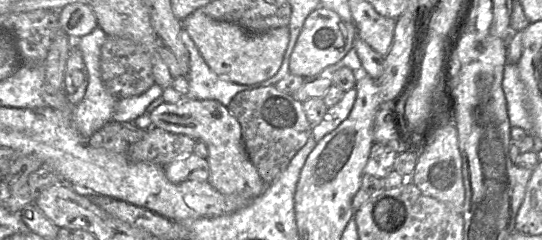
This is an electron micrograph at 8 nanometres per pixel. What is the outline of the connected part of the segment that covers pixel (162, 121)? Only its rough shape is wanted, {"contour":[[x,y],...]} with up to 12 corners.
{"contour":[[185,96],[151,112],[154,127],[207,144],[217,191],[256,198],[267,184],[241,125],[216,100]]}

